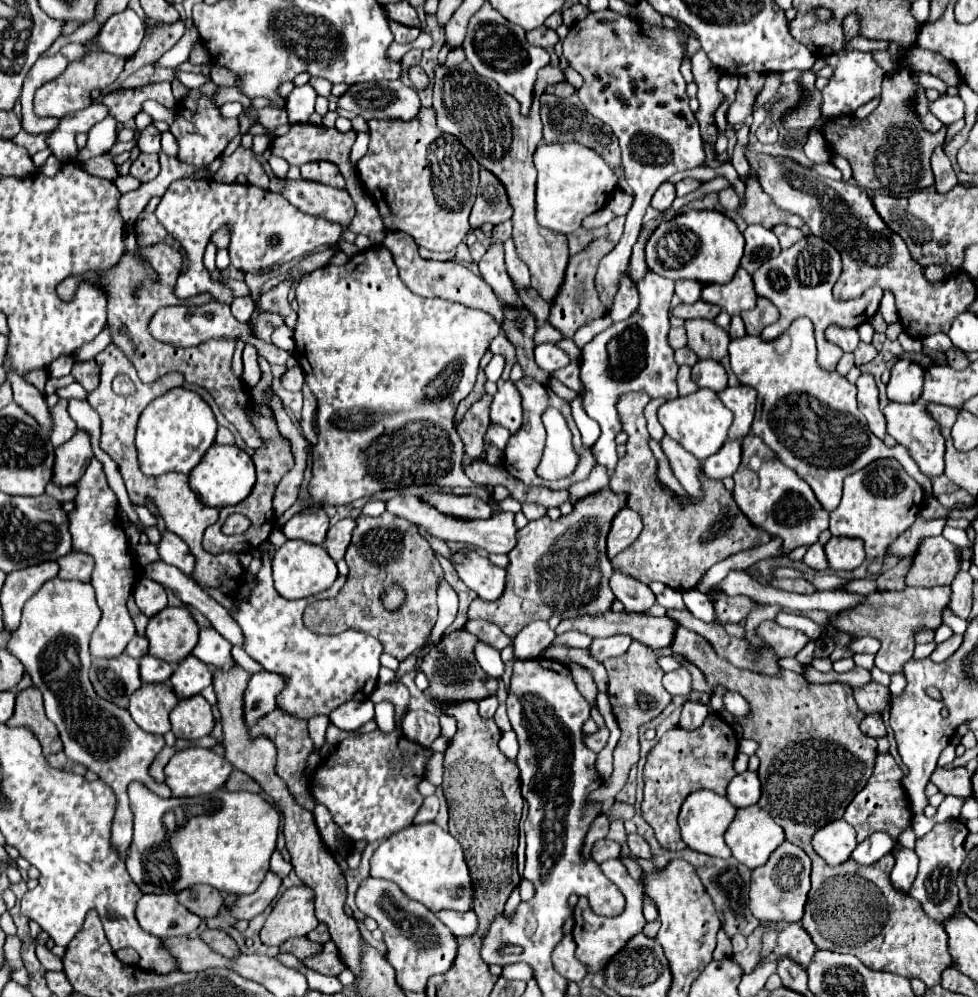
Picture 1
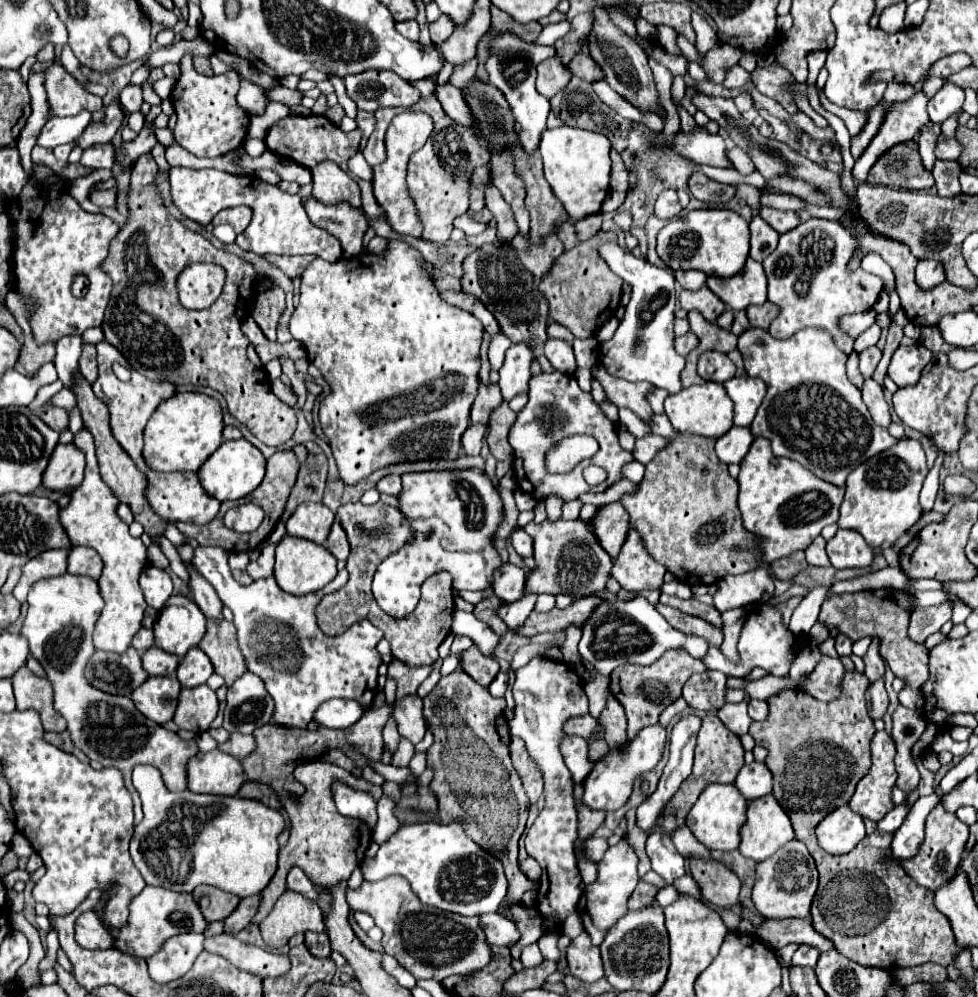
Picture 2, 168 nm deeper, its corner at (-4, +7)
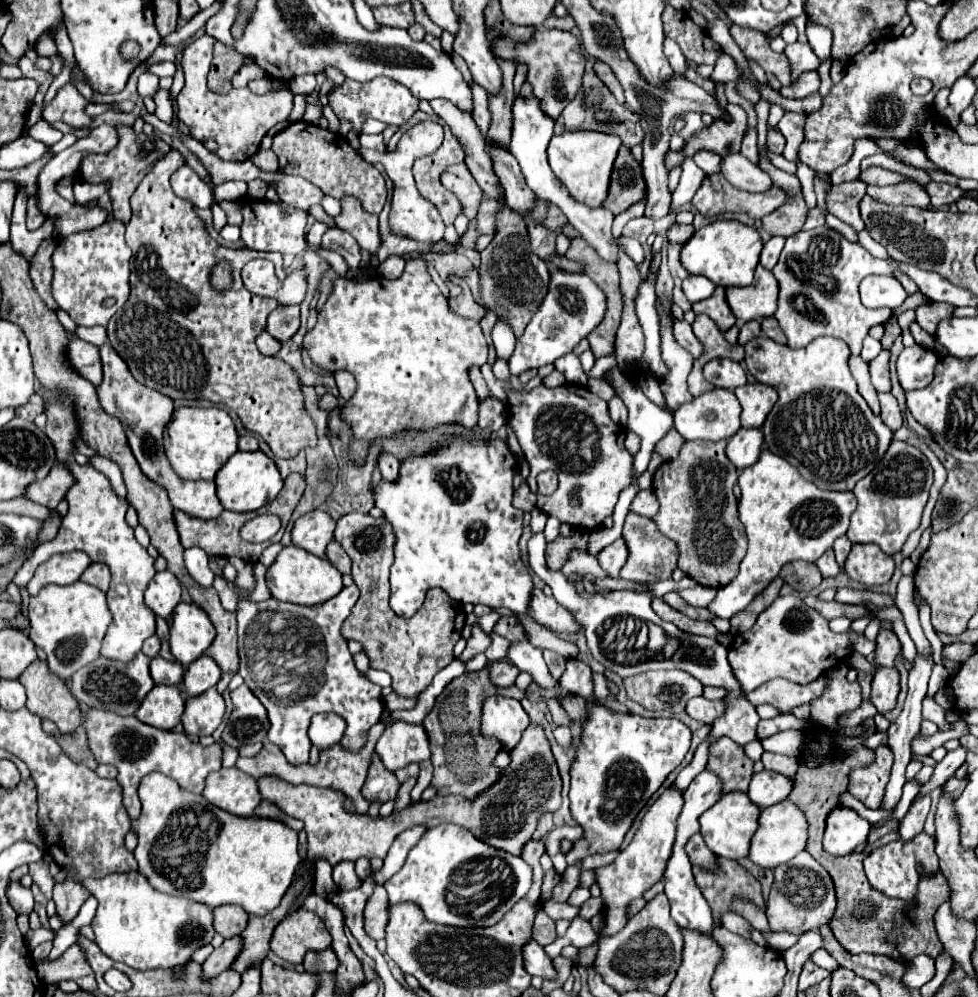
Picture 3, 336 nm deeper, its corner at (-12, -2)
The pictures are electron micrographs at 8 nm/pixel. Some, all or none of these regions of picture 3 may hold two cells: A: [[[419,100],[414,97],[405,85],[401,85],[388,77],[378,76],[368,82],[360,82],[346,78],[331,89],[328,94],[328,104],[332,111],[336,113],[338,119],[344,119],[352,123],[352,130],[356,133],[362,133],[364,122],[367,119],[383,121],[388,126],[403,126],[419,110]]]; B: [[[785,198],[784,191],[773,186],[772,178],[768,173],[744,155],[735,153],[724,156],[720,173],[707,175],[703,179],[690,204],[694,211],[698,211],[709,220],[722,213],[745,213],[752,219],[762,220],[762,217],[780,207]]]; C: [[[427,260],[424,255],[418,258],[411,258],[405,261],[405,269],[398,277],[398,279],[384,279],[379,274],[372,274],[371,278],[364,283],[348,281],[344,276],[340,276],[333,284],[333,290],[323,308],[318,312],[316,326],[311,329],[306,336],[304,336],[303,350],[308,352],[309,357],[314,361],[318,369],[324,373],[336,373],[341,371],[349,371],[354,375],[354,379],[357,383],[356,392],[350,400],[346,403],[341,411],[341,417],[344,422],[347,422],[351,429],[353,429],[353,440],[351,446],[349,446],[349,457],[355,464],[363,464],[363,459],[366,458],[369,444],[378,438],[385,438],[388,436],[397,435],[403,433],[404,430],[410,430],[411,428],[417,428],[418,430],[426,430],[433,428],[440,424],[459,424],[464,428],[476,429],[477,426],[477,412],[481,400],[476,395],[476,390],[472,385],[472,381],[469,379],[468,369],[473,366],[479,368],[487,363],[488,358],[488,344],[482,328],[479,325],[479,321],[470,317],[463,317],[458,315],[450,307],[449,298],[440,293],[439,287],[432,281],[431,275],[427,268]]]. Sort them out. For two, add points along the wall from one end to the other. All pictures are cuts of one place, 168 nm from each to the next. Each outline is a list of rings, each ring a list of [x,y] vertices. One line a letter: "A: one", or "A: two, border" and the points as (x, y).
A: one
B: two, border (721, 171), (730, 182), (744, 190), (765, 191), (773, 186)
C: one

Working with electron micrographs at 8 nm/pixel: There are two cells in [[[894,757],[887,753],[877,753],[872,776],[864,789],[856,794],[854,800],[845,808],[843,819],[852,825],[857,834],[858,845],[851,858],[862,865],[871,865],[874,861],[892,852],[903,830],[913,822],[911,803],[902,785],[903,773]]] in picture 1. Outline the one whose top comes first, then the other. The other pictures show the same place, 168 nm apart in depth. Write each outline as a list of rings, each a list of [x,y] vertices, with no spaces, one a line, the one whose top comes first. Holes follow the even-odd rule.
[[[877,753],[872,776],[864,789],[856,794],[854,800],[845,808],[843,819],[852,825],[857,834],[857,841],[864,842],[874,832],[884,831],[889,836],[899,838],[903,830],[913,822],[911,803],[902,785],[903,773],[894,757],[887,753]]]
[[[884,831],[874,832],[864,842],[858,842],[851,858],[862,865],[871,865],[874,861],[892,852],[898,843],[897,838],[889,836]]]

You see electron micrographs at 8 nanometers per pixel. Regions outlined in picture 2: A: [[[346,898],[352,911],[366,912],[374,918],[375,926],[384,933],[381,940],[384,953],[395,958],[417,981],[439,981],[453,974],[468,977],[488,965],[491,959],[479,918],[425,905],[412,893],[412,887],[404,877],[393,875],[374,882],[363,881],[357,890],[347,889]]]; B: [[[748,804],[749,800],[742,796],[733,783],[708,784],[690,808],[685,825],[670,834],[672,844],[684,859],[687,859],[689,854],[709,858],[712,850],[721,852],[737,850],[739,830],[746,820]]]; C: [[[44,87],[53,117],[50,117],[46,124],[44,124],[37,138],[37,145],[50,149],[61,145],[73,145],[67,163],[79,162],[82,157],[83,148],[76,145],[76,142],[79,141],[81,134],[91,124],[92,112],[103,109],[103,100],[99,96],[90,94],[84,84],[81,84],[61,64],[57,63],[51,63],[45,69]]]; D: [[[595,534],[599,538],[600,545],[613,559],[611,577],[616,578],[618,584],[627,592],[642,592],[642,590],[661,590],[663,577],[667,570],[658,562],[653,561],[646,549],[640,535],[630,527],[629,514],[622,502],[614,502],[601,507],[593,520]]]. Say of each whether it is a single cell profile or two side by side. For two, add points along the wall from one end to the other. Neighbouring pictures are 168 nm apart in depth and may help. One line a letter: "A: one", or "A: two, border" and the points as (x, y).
A: one
B: two, border (684, 825), (696, 838), (710, 851)
C: two, border (91, 113), (87, 109), (82, 109), (73, 115), (53, 116)
D: two, border (630, 527), (619, 551), (612, 558)

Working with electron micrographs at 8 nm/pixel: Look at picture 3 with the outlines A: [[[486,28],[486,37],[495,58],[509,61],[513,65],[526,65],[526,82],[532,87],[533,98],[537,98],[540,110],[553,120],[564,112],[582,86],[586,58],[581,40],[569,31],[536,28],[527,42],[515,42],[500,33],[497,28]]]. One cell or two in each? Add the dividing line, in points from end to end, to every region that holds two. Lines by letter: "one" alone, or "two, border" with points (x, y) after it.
A: one

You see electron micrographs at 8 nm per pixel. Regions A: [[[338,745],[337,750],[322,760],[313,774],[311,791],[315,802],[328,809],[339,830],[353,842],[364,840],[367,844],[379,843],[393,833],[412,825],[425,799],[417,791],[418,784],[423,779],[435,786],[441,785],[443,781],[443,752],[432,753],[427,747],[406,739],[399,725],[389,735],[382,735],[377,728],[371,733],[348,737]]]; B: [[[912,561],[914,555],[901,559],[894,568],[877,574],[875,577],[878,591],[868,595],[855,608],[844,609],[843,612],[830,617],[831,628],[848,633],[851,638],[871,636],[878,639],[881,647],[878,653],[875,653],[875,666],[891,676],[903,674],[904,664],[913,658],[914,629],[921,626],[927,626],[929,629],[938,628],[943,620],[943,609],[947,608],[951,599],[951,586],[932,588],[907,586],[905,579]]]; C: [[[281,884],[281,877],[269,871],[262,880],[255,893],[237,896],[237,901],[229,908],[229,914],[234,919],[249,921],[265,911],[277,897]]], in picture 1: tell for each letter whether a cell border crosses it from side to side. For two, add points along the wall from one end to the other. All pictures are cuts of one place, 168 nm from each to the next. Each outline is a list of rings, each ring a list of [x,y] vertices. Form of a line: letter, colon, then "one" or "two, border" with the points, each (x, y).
A: two, border (433, 753), (425, 763), (423, 778)
B: two, border (906, 585), (902, 590), (878, 591)
C: one

